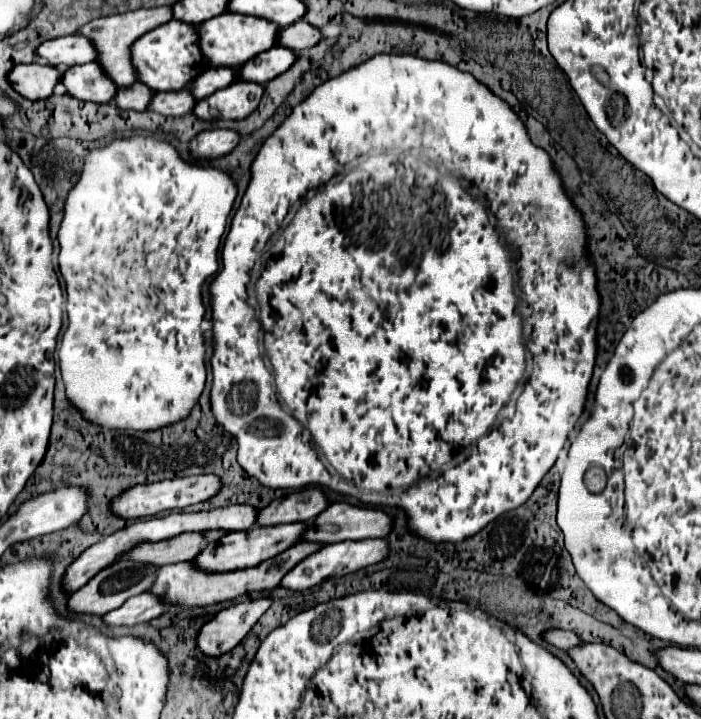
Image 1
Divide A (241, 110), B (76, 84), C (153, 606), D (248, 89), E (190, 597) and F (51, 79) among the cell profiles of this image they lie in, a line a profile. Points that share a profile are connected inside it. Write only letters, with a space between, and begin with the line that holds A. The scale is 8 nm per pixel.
A D
B
C
E
F

